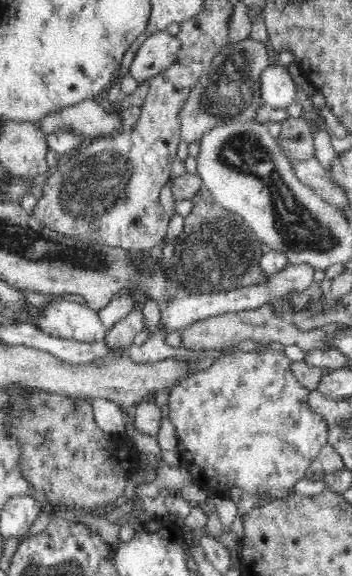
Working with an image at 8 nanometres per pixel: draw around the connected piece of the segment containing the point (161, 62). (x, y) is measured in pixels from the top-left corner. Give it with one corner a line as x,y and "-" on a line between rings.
157,31
149,35
141,44
129,72
138,82
161,75
177,58
181,44
175,36
165,31

